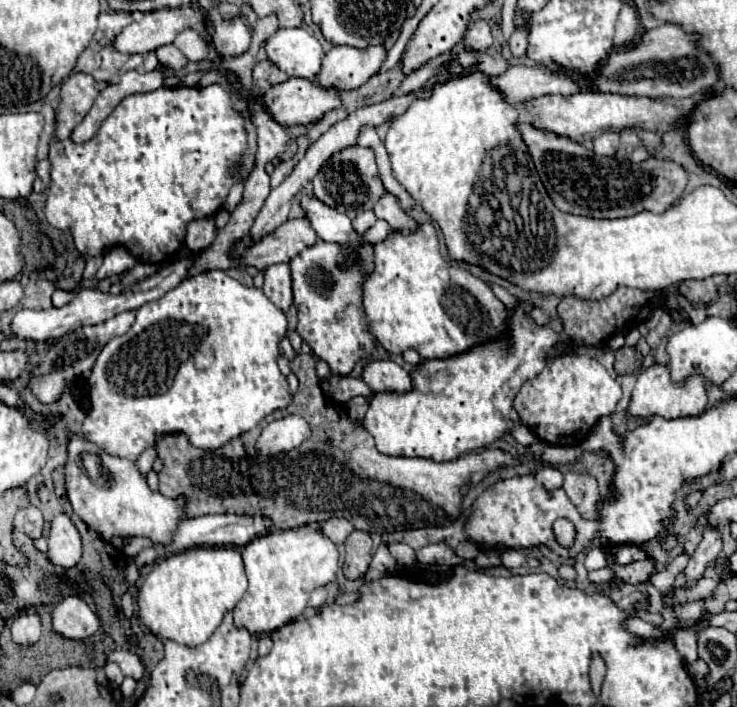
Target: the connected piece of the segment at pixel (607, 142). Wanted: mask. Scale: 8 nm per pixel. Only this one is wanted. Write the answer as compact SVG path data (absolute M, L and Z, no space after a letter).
M604 132L602 136L594 138L594 152L602 156L614 156L620 146L620 134L616 132Z

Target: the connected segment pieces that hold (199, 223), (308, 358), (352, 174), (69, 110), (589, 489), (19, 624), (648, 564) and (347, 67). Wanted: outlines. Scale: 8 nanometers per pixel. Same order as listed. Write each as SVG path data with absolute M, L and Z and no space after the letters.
M206 218L206 220L192 220L188 224L188 234L186 234L186 246L192 252L202 252L202 248L206 248L206 244L210 244L210 240L214 240L214 218Z
M298 354L290 362L290 368L300 380L298 392L290 406L268 414L264 424L288 414L302 416L310 424L312 438L300 448L280 456L260 456L254 444L264 424L244 432L218 450L194 448L182 434L158 438L156 450L164 460L164 468L158 474L160 492L166 492L166 496L188 496L188 518L204 514L260 514L270 516L278 530L292 530L340 516L350 520L356 530L370 534L450 526L460 516L462 500L472 486L482 482L490 472L502 466L518 466L524 460L500 448L464 454L450 462L380 454L374 446L374 438L368 436L362 424L352 424L344 406L330 406L326 402L316 378L312 354Z
M354 146L354 148L346 148L342 152L336 152L320 168L320 172L316 174L312 184L314 184L314 196L320 202L324 202L330 208L340 210L348 218L356 218L360 212L372 210L374 204L378 202L378 198L384 194L384 186L378 176L374 152L370 148L362 148L362 146Z
M72 74L62 82L60 106L58 106L58 128L56 138L64 140L84 120L94 98L98 96L96 80L90 74Z
M566 472L564 474L564 492L586 520L598 518L598 504L602 496L592 476Z
M23 610L18 613L12 622L10 632L12 640L20 646L30 646L38 642L41 636L42 622L35 611Z
M608 554L606 556L606 562L608 562L608 568L614 572L616 580L628 582L628 584L646 582L648 576L654 570L654 562L650 558L646 558L642 562L632 562L632 564L618 564L616 562L616 556L614 554Z
M382 44L368 48L334 46L322 62L316 84L322 84L324 88L336 86L342 90L354 90L362 86L370 76L378 74L384 58L386 48Z

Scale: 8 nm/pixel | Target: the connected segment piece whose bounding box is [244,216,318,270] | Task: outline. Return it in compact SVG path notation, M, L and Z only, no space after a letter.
M294 218L280 224L274 232L262 238L262 244L254 244L250 252L246 252L244 262L246 266L256 266L258 270L264 270L278 262L290 262L298 252L312 246L318 240L318 234L310 226L310 220Z

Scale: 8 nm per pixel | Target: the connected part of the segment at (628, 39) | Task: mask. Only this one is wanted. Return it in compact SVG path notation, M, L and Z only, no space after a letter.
M624 4L620 14L618 14L618 20L616 20L616 34L614 34L614 48L622 48L622 46L630 46L634 44L640 34L644 32L640 20L638 20L638 14L636 14L636 8Z

